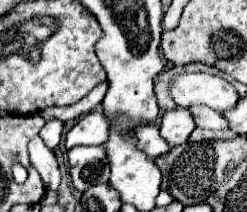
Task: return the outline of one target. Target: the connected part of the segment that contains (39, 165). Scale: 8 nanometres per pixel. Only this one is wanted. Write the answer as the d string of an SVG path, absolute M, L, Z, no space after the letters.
M36 136L34 142L30 142L30 164L38 170L48 190L58 190L62 178L58 170L58 160L54 152L42 142L40 136Z

